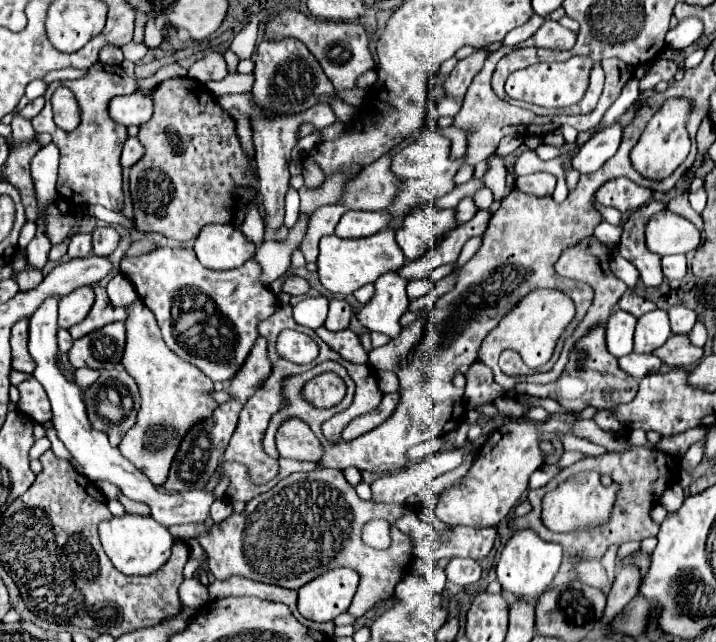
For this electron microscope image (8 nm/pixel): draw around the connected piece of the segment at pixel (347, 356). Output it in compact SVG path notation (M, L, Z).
M324 326L316 330L316 334L334 350L338 352L344 360L350 360L354 364L368 364L368 354L364 352L358 336L350 330L340 330L340 332L328 332Z

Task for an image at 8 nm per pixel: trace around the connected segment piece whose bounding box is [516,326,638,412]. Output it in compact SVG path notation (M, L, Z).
M598 326L598 328L590 330L590 334L586 334L576 344L562 376L554 384L528 384L528 382L522 382L522 384L516 386L516 392L554 398L560 406L564 406L566 410L574 410L574 412L584 410L586 406L594 406L598 410L604 410L604 408L614 408L618 404L630 402L638 392L638 380L628 376L618 366L618 360L612 358L612 354L606 350L604 328Z

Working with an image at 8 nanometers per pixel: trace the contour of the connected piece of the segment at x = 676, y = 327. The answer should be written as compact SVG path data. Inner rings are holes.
M674 306L668 310L670 328L674 334L688 334L696 322L696 312L686 306Z

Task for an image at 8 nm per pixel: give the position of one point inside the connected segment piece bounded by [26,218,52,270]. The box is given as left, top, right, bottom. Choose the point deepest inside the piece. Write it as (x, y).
(37, 251)

